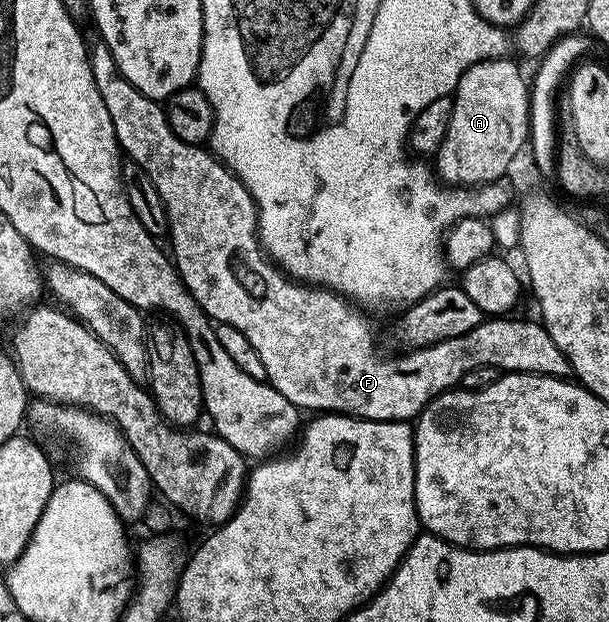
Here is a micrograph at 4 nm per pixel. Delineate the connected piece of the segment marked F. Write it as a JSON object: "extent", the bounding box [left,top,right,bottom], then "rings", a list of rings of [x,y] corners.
{"extent":[89,41,571,423],"rings":[[[101,41],[95,43],[89,52],[96,89],[100,89],[104,105],[108,105],[108,117],[112,117],[118,145],[125,158],[140,165],[140,169],[152,177],[152,185],[160,189],[170,218],[168,240],[174,246],[172,262],[178,268],[182,284],[215,324],[232,325],[252,341],[252,349],[256,349],[264,364],[265,382],[284,393],[292,405],[303,412],[352,415],[355,419],[397,423],[417,420],[423,407],[436,396],[457,388],[464,373],[472,369],[496,367],[502,373],[551,375],[557,379],[565,379],[571,374],[568,357],[560,353],[556,341],[552,341],[541,322],[528,323],[515,317],[490,317],[460,337],[445,339],[430,347],[415,347],[391,359],[381,355],[374,348],[374,327],[366,316],[369,314],[337,291],[297,282],[275,266],[264,254],[258,238],[258,208],[246,186],[205,146],[180,141],[168,125],[163,104],[144,97],[144,93],[137,91],[127,79],[112,73],[115,65],[108,45]]]}

